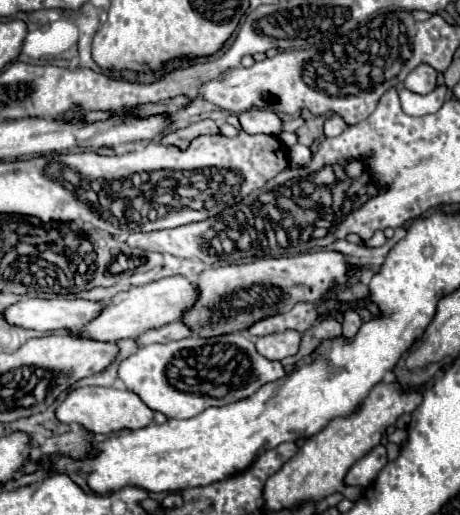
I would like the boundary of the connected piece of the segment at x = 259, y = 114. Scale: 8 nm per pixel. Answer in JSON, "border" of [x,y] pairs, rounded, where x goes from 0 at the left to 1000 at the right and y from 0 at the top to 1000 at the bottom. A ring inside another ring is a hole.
{"border":[[[539,212],[539,216],[522,219],[517,231],[522,231],[526,254],[535,254],[539,262],[574,258],[574,262],[596,262],[600,266],[613,250],[609,227],[587,212]]]}

